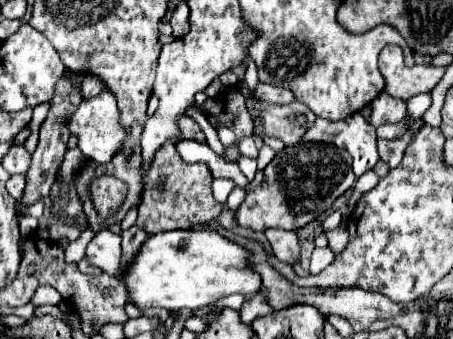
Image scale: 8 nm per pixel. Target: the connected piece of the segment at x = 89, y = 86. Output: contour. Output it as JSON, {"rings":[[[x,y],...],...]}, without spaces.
{"rings":[[[87,74],[83,80],[83,98],[93,98],[93,94],[99,94],[105,88],[105,84],[97,78],[97,74]]]}

